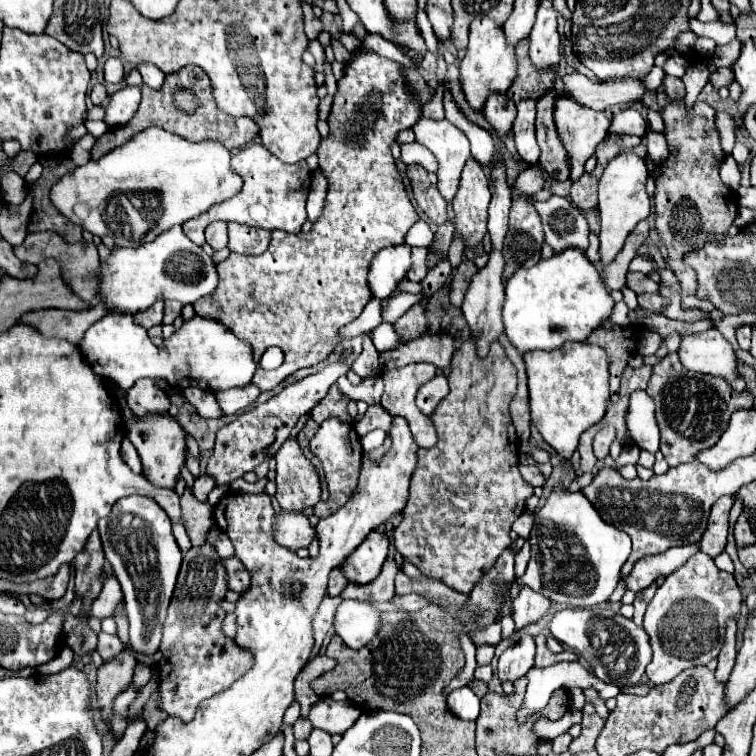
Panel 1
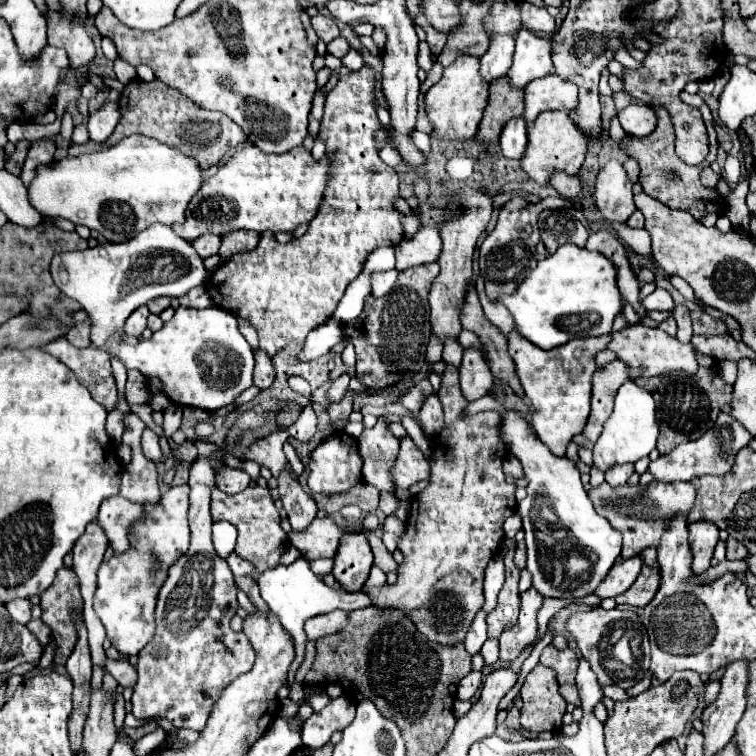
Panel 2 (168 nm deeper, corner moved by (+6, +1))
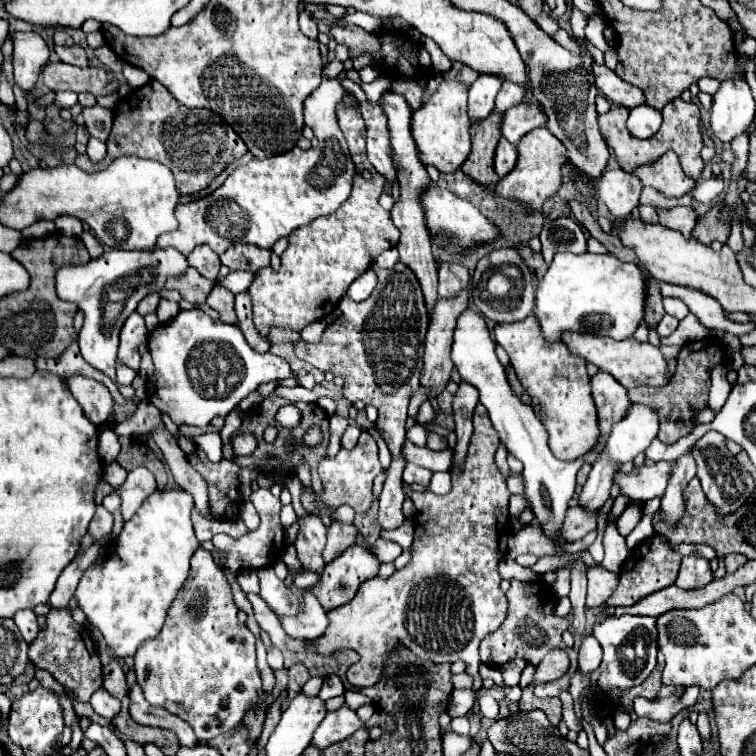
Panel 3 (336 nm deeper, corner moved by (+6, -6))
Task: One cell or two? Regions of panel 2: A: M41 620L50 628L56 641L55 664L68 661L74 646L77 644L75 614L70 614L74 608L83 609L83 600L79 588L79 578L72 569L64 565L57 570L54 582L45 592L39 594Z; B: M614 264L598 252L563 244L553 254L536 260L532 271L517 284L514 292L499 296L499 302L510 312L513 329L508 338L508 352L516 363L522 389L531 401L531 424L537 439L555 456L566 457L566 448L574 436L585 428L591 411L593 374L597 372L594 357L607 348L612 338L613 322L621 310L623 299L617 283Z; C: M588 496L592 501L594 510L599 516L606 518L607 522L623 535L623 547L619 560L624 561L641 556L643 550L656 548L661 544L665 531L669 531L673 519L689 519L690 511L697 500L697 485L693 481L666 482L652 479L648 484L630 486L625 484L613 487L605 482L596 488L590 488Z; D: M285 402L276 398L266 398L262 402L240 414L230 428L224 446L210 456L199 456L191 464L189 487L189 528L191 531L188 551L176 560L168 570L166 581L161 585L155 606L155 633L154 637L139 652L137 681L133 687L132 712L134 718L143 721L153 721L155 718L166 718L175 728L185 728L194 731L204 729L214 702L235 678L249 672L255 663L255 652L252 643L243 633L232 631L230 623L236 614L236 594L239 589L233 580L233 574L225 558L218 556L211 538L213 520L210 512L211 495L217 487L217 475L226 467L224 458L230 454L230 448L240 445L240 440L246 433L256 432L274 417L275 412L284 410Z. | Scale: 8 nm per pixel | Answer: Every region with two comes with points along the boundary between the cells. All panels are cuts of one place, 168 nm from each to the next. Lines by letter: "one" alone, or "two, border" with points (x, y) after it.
A: one
B: two, border (513, 329), (531, 343), (546, 350), (560, 346), (570, 339), (611, 333)
C: one
D: one

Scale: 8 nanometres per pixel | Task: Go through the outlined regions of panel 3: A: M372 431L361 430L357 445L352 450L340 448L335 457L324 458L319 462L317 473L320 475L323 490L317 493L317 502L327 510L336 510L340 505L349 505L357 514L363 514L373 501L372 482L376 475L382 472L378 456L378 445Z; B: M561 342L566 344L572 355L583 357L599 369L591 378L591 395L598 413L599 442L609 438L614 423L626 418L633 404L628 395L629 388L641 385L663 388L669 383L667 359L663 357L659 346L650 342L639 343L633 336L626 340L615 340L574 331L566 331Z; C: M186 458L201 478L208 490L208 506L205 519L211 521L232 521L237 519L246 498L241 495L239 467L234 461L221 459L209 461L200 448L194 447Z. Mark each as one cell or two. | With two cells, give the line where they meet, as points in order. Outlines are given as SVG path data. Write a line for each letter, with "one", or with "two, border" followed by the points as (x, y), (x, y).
A: one
B: two, border (599, 370), (609, 372), (623, 386), (628, 388)
C: one

